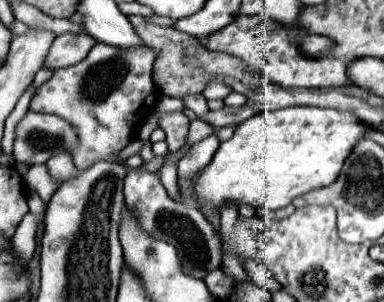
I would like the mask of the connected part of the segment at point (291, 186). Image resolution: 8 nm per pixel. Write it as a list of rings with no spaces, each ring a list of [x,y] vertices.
[[[291,106],[273,112],[259,112],[235,128],[233,138],[219,146],[211,164],[193,180],[189,192],[183,194],[181,190],[181,198],[191,206],[201,206],[201,202],[211,202],[213,206],[223,208],[225,204],[235,202],[267,210],[283,208],[291,204],[295,196],[333,184],[339,178],[339,172],[345,160],[349,158],[353,146],[361,138],[365,138],[365,130],[367,130],[365,122],[357,118],[353,112],[343,112],[335,108]]]

